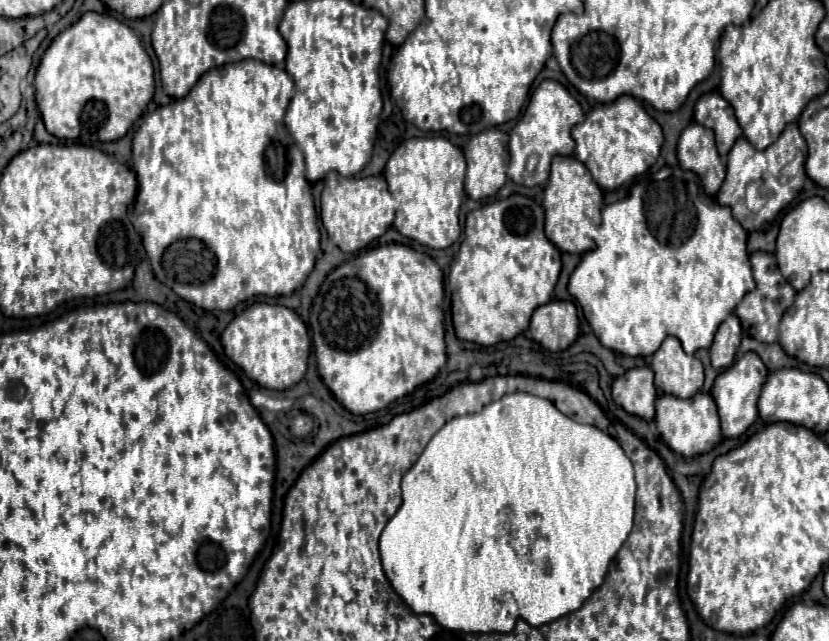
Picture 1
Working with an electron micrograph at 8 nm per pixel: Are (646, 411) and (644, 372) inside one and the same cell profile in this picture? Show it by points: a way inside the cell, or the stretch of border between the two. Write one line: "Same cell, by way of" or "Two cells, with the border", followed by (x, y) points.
Same cell, by way of (645, 392)

